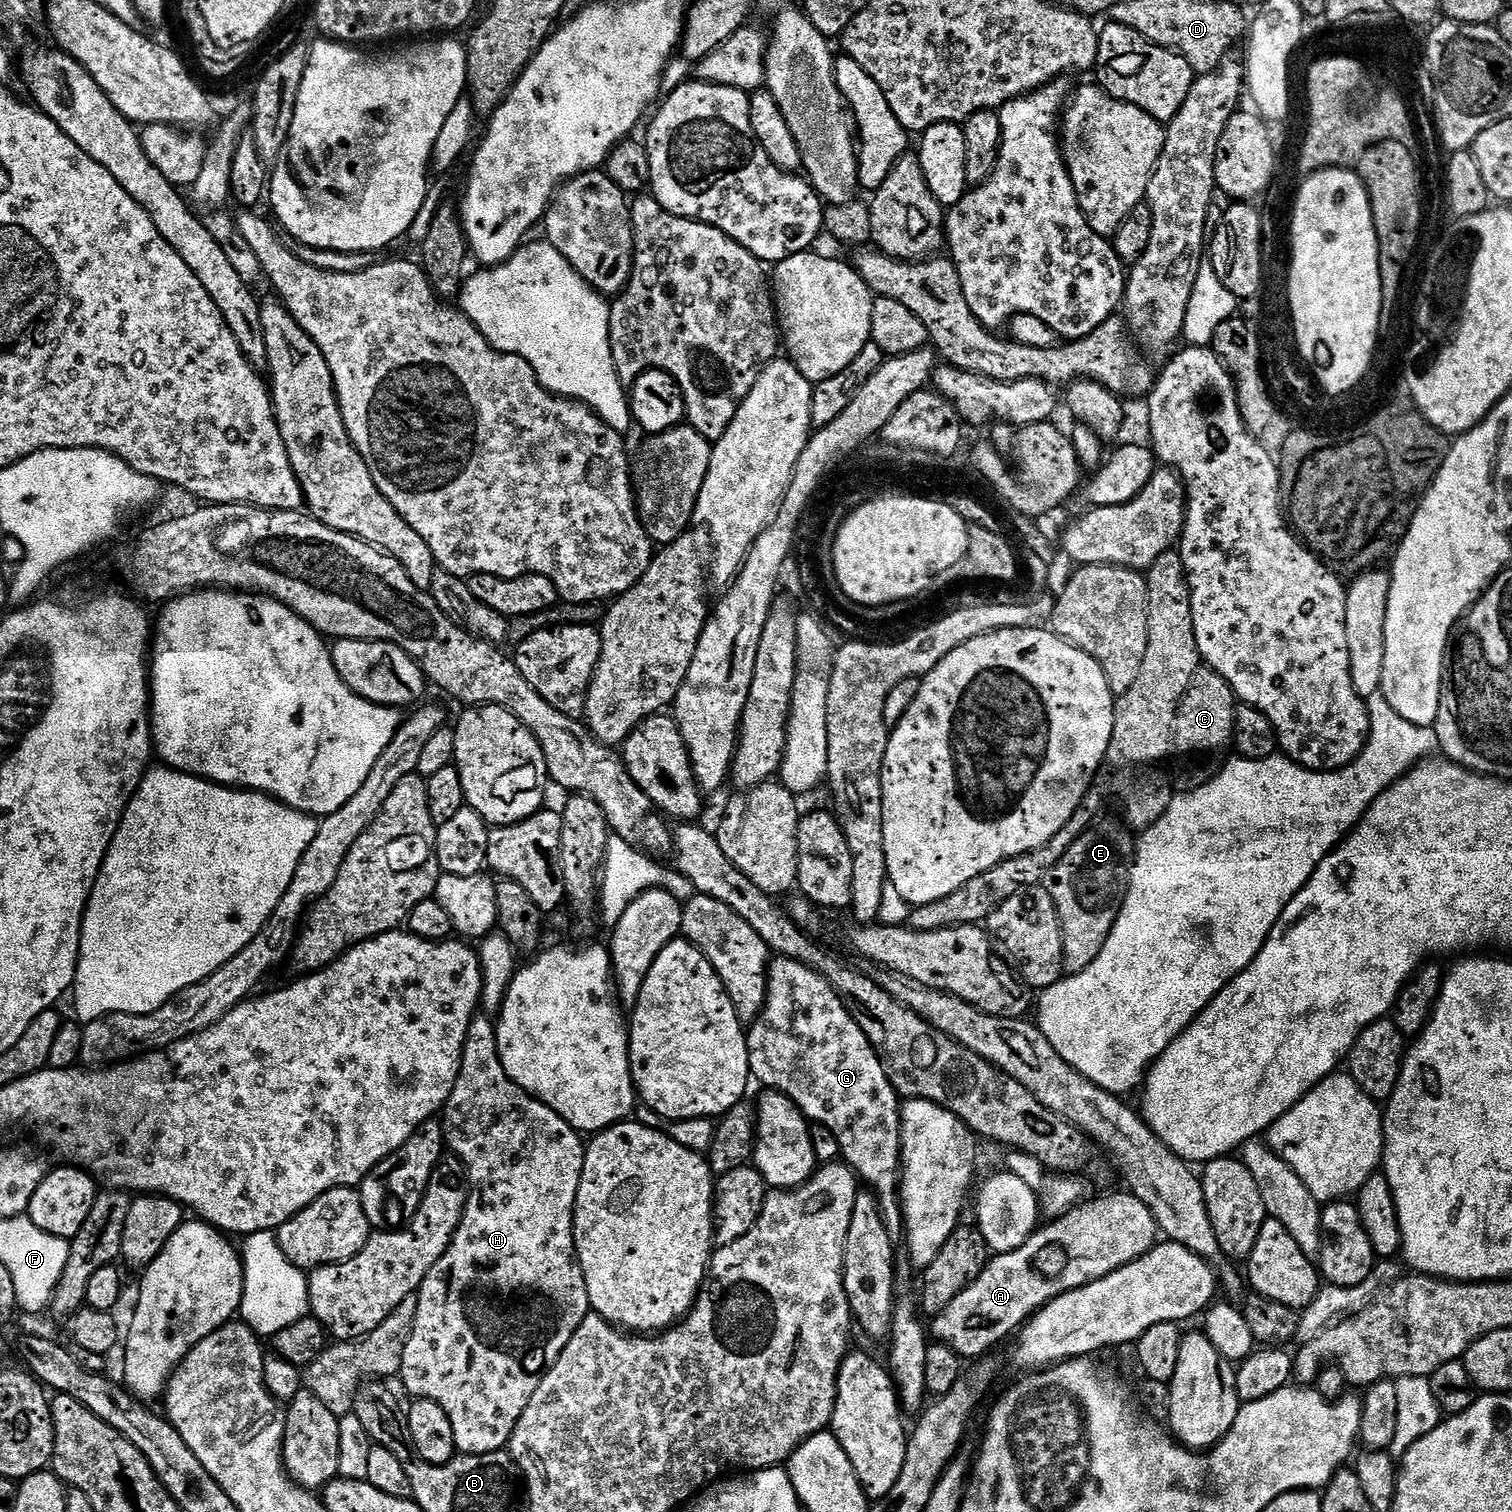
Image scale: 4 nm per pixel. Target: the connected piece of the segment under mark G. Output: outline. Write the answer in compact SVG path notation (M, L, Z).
M776 956L768 965L768 993L766 994L766 1002L764 1009L760 1012L760 1017L750 1025L747 1029L748 1037L748 1070L753 1077L756 1076L765 1085L765 1089L773 1092L780 1092L784 1096L789 1096L798 1107L800 1112L813 1125L821 1124L828 1132L836 1135L836 1144L840 1147L843 1163L856 1174L861 1181L864 1180L869 1189L878 1197L880 1202L880 1213L884 1216L884 1225L888 1227L888 1232L893 1238L901 1235L904 1227L904 1218L901 1215L901 1205L898 1203L898 1189L901 1187L901 1142L900 1142L900 1109L902 1107L902 1097L896 1091L896 1087L890 1082L888 1070L885 1061L881 1060L875 1048L866 1038L866 1034L858 1026L858 1022L854 1022L854 1018L846 1010L846 1006L842 1006L842 1002L838 998L838 994L834 994L834 990L828 984L827 980L818 975L810 966L806 966L797 960L791 960L785 956Z

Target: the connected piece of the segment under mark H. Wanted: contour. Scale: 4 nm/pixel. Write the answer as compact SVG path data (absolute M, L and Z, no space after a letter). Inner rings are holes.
M477 1014L472 1019L468 1040L464 1043L464 1053L460 1059L460 1077L454 1082L454 1090L442 1109L442 1127L447 1147L464 1163L469 1187L468 1201L464 1207L462 1222L452 1235L448 1249L442 1254L442 1258L438 1258L438 1262L434 1262L430 1274L426 1274L420 1284L419 1292L415 1293L418 1302L417 1317L414 1318L413 1332L406 1342L398 1376L400 1380L404 1379L404 1388L409 1392L409 1397L433 1400L438 1402L438 1406L442 1406L442 1410L446 1410L446 1418L450 1418L450 1426L454 1426L457 1453L466 1456L490 1454L507 1449L514 1426L518 1418L522 1418L522 1410L530 1406L530 1398L534 1398L534 1390L538 1390L541 1373L531 1372L528 1364L542 1359L544 1352L548 1352L549 1361L559 1358L566 1342L570 1342L570 1338L576 1333L576 1327L590 1314L586 1282L576 1259L576 1243L572 1237L574 1206L578 1198L580 1172L584 1169L586 1144L585 1141L580 1141L583 1140L581 1133L571 1128L561 1116L554 1114L550 1106L523 1092L508 1077L496 1049L496 1025L493 1017L488 1014Z

